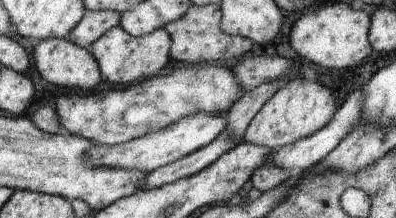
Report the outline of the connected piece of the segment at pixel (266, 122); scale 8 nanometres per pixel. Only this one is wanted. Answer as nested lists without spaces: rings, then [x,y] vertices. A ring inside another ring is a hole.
[[[296,77],[288,80],[255,115],[244,133],[244,141],[268,146],[270,149],[282,148],[296,140],[304,139],[322,129],[338,107],[336,95],[320,81]]]

